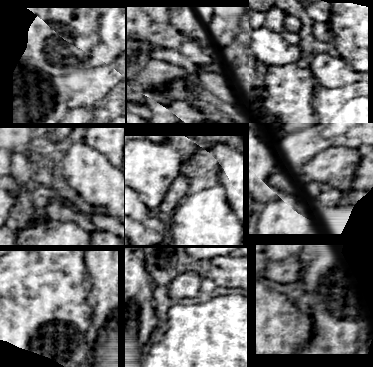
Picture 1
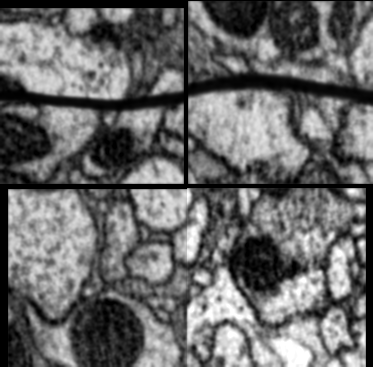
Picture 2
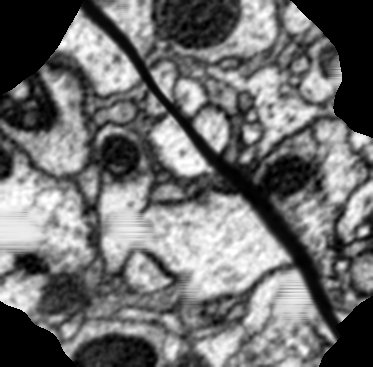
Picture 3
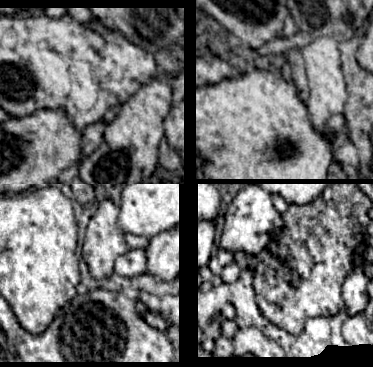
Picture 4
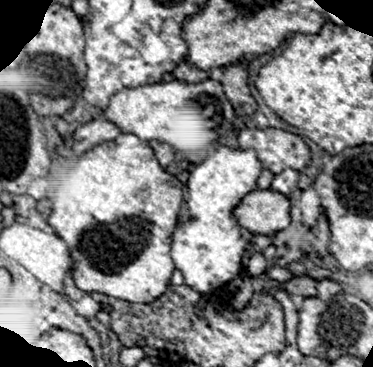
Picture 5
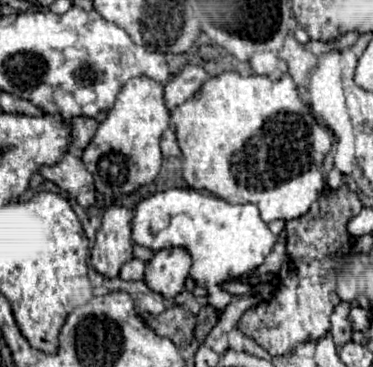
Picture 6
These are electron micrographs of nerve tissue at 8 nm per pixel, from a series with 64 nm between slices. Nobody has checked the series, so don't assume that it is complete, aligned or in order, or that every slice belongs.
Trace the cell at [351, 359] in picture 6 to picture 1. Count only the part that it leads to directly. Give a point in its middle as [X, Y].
[333, 72]

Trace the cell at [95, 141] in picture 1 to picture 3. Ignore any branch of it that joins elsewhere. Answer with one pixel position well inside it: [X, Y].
[143, 272]

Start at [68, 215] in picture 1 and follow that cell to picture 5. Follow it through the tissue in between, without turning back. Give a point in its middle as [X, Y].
[186, 73]

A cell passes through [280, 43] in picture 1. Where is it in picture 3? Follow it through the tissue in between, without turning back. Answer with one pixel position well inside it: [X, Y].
[359, 207]

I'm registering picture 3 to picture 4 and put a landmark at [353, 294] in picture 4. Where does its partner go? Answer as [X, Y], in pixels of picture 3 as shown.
[369, 188]

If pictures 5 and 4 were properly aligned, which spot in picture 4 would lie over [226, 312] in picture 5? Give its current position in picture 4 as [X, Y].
[291, 271]

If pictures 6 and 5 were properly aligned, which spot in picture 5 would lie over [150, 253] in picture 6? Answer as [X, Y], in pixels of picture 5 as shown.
[264, 187]

